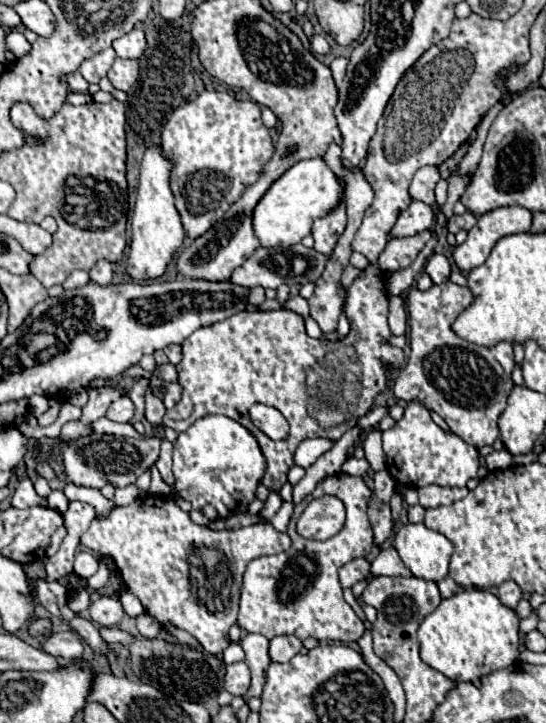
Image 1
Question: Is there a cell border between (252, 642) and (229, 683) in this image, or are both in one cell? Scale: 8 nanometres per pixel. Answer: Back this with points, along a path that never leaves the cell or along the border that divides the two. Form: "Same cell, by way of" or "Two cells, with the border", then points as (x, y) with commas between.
Two cells, with the border (244, 661), (250, 671), (250, 687), (247, 691), (247, 694), (244, 697)

